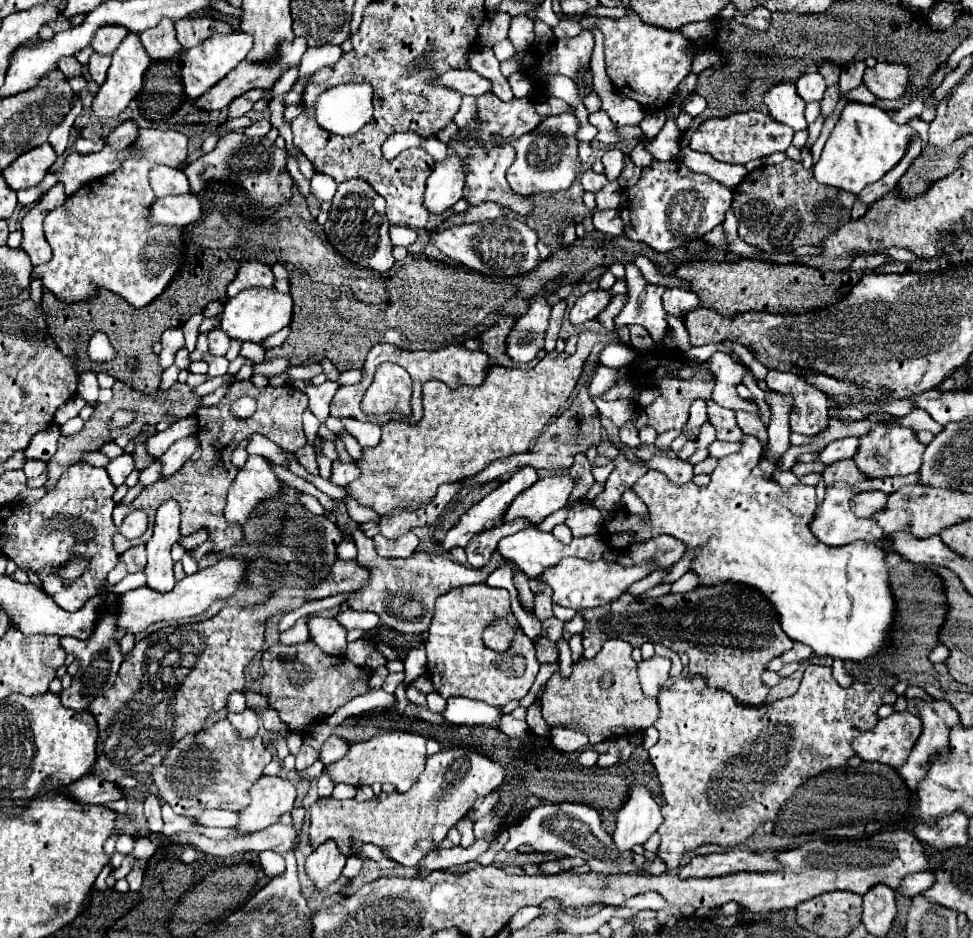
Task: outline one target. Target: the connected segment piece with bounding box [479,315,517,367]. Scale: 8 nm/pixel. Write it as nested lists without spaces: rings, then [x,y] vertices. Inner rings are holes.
[[[503,315],[493,327],[489,327],[487,331],[483,331],[479,335],[483,351],[489,355],[489,363],[491,365],[515,367],[515,363],[507,355],[507,335],[511,333],[515,321],[517,321],[515,315]]]

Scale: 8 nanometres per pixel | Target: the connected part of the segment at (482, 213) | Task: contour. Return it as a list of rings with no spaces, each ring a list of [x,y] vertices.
[[[479,203],[477,207],[475,205],[469,205],[469,209],[465,213],[451,213],[447,215],[447,223],[449,225],[457,225],[457,223],[473,223],[473,221],[483,221],[483,219],[495,219],[495,217],[501,217],[505,215],[505,207],[503,205],[495,205],[495,203]]]

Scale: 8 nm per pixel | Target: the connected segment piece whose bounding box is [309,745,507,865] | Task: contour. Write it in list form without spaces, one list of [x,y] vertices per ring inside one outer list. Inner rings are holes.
[[[449,747],[441,749],[435,755],[427,757],[427,767],[421,773],[419,781],[407,793],[379,793],[373,799],[359,803],[355,799],[337,801],[333,797],[319,799],[309,809],[311,829],[309,837],[313,847],[321,845],[327,839],[337,841],[341,851],[349,855],[357,855],[367,859],[361,851],[363,843],[375,843],[379,849],[387,851],[387,857],[403,863],[403,865],[417,865],[423,859],[423,853],[417,851],[417,839],[433,839],[443,841],[447,831],[469,813],[473,803],[479,797],[489,795],[501,785],[507,767],[499,761],[493,761],[489,755],[473,749],[473,747]],[[347,837],[353,841],[347,847]]]

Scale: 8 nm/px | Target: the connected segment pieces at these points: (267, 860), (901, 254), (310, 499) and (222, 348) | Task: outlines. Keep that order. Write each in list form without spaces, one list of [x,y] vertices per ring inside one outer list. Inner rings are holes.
[[[275,851],[259,853],[259,863],[261,863],[261,869],[265,871],[265,875],[271,879],[281,875],[281,871],[285,871],[285,859]]]
[[[891,247],[891,249],[881,251],[881,253],[893,257],[895,261],[917,261],[917,259],[919,259],[915,253],[911,253],[909,249],[901,249],[901,247]]]
[[[301,493],[299,499],[313,514],[324,515],[324,509],[315,497]]]
[[[221,329],[209,331],[207,341],[209,341],[209,353],[211,355],[225,355],[229,351],[229,347],[231,347],[231,339]]]

